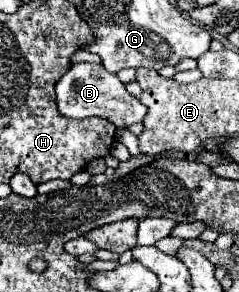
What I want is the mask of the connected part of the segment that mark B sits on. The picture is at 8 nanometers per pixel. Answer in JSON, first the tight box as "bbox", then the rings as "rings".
{"bbox":[55,64,147,128],"rings":[[[73,64],[71,70],[65,72],[57,82],[55,93],[59,112],[69,118],[103,116],[111,120],[117,128],[127,128],[135,122],[141,122],[147,114],[147,106],[143,106],[135,96],[131,96],[119,82],[119,78],[107,72],[101,64]]]}

